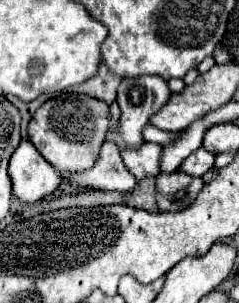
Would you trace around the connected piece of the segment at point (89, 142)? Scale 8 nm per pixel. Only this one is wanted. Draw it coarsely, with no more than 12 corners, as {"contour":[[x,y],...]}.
{"contour":[[59,94],[29,140],[61,174],[87,172],[109,132],[109,106]]}

